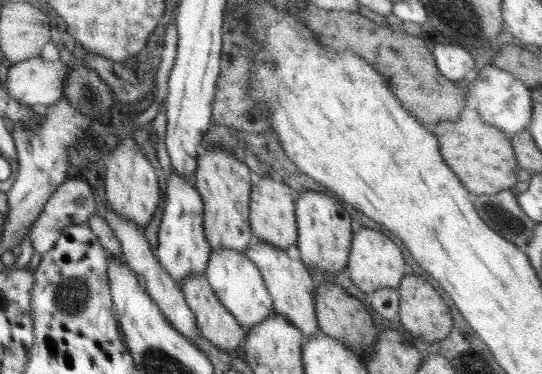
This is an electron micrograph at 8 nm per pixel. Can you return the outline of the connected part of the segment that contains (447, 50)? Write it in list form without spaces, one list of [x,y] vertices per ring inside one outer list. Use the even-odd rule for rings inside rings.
[[[436,42],[431,54],[441,76],[454,83],[471,76],[476,67],[476,62],[466,52],[466,48],[454,42]]]

